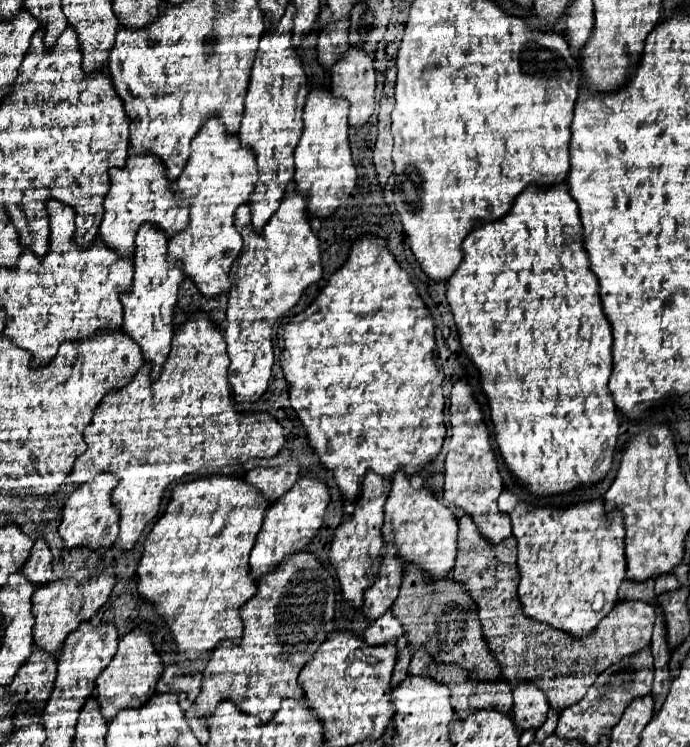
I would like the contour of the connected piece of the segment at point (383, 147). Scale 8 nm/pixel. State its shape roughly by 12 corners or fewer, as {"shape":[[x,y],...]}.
{"shape":[[381,98],[374,167],[380,189],[392,175],[392,99]]}

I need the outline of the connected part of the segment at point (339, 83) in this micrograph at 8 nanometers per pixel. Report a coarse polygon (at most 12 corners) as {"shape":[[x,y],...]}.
{"shape":[[350,47],[332,67],[332,93],[350,103],[350,127],[376,103],[374,57]]}

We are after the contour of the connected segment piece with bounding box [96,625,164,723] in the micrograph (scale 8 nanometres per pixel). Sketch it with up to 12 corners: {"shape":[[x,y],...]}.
{"shape":[[148,625],[124,635],[96,679],[110,723],[156,693],[164,665]]}

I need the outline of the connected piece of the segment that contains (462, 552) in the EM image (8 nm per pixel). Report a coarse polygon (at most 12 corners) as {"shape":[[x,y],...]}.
{"shape":[[458,521],[452,581],[508,683],[578,703],[650,645],[656,611],[618,601],[586,639],[524,617],[516,539]]}

